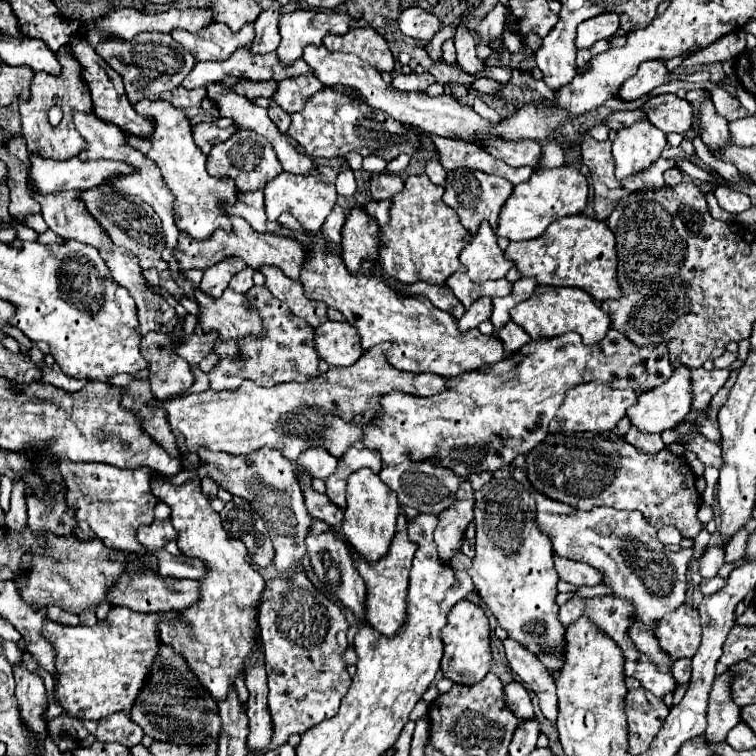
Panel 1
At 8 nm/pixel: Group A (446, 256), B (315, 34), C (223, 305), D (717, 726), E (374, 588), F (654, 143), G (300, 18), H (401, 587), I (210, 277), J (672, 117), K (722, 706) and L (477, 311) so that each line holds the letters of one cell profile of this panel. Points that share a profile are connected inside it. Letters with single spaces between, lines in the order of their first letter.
A
B G
C
D K
E H
F
I
J
L

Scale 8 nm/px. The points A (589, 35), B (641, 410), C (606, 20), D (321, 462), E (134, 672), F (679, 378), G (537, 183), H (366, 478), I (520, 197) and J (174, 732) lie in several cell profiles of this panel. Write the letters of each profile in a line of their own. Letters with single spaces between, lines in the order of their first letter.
A C
B F
D
E
G I
H
J

